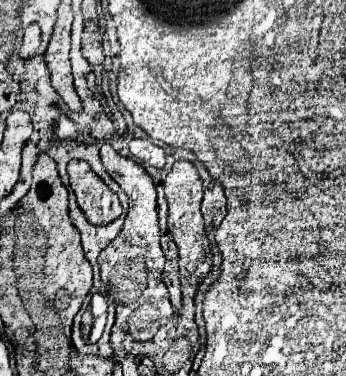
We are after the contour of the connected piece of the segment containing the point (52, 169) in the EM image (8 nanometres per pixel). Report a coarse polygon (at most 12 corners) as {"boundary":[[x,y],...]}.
{"boundary":[[44,153],[34,165],[34,177],[52,177],[56,189],[66,189],[56,163]]}

